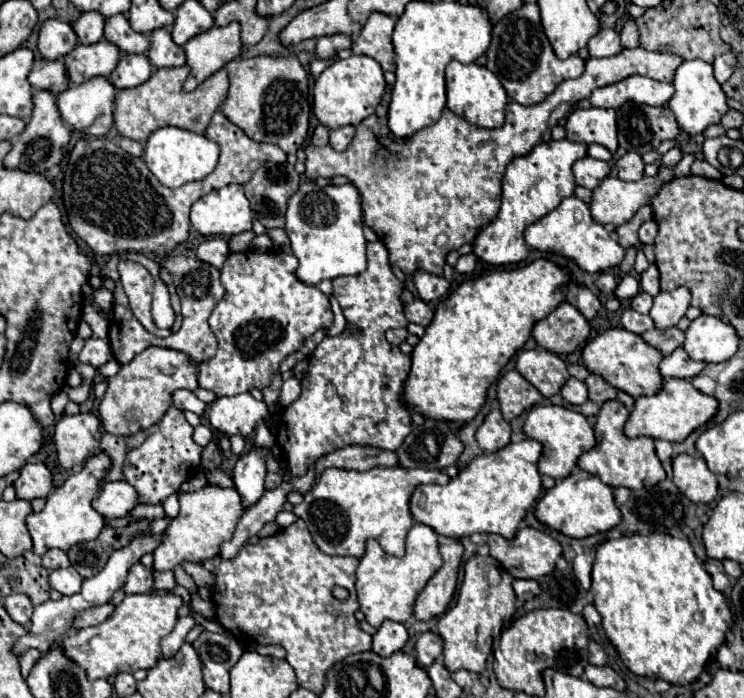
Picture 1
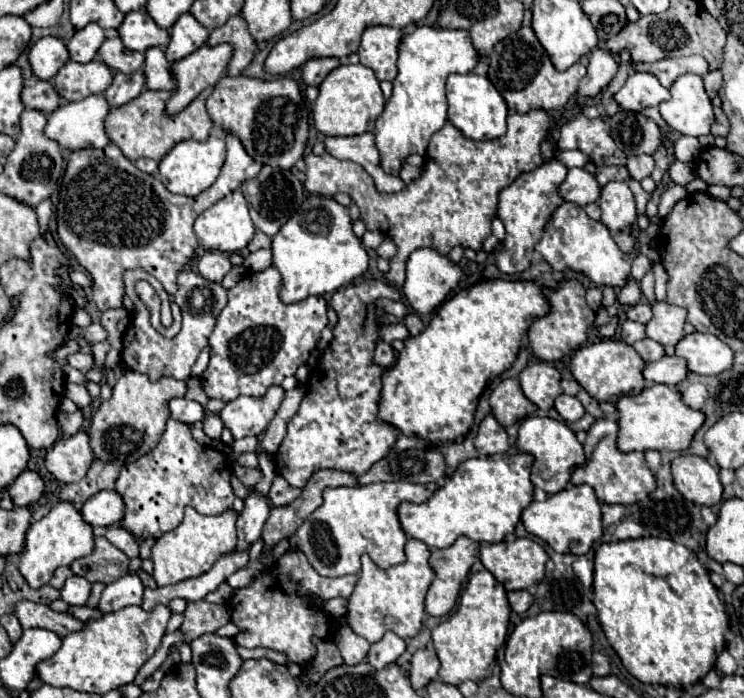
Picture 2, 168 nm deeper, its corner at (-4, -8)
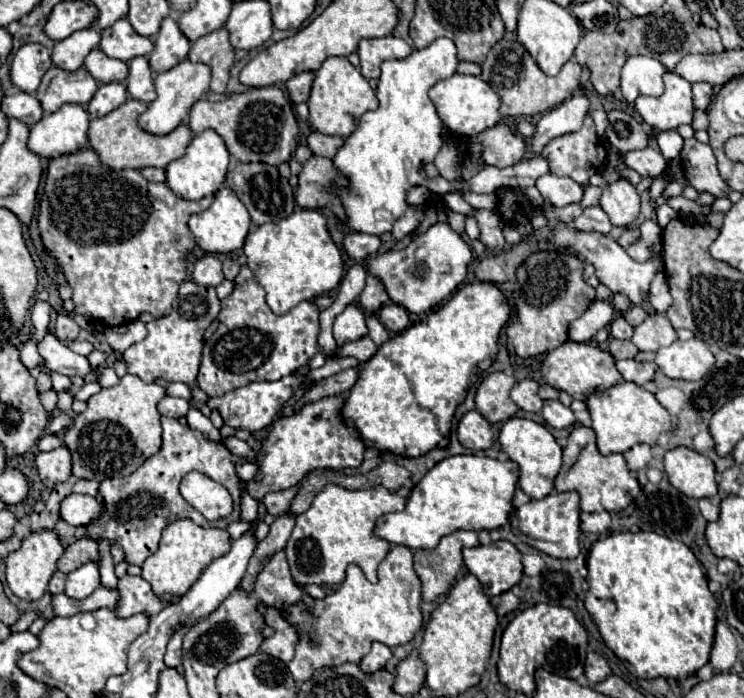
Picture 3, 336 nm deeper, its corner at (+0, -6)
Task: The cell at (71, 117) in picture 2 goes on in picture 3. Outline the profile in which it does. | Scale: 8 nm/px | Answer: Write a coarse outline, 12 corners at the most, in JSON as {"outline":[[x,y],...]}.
{"outline":[[64,104],[32,126],[44,158],[88,146],[88,110]]}

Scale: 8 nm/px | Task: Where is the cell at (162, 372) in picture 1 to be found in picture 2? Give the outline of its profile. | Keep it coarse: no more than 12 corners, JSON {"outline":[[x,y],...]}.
{"outline":[[128,370],[88,428],[96,460],[128,466],[152,452],[174,378]]}

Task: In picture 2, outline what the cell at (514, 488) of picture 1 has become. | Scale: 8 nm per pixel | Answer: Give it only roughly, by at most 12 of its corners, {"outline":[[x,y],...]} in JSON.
{"outline":[[530,454],[464,460],[406,536],[502,542],[532,502]]}

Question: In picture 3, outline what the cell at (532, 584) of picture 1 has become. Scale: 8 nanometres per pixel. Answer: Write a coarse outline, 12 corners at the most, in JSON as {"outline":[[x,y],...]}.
{"outline":[[512,590],[494,596],[498,616],[514,612],[520,606],[520,598]]}

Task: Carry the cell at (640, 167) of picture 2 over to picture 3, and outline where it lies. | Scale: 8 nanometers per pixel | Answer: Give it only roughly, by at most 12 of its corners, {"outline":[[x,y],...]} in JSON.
{"outline":[[650,146],[626,152],[628,168],[656,178],[666,170],[664,156]]}

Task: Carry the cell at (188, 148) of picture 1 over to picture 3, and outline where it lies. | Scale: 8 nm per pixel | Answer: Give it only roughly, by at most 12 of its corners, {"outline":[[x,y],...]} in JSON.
{"outline":[[214,130],[166,166],[166,186],[200,200],[224,182],[228,158]]}

